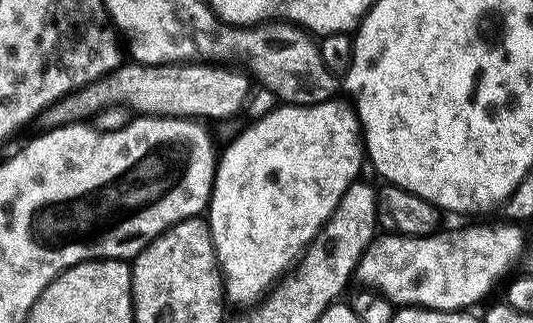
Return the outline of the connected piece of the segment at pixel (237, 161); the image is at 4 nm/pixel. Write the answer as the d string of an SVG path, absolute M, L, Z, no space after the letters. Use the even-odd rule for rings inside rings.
M339 101L318 102L312 106L276 105L270 114L256 119L252 123L253 126L249 127L244 134L233 139L228 144L227 151L224 154L222 151L215 167L215 185L211 187L211 200L209 203L211 218L209 217L209 225L213 236L213 244L215 245L215 254L219 258L219 269L222 270L225 279L225 294L230 301L232 298L235 302L247 302L246 304L249 304L258 299L302 255L303 251L307 249L307 243L319 234L319 229L323 227L329 220L331 213L337 208L343 193L349 189L352 182L360 177L359 169L362 168L363 162L365 166L365 143L359 125L359 115L352 103L350 106L347 102Z

